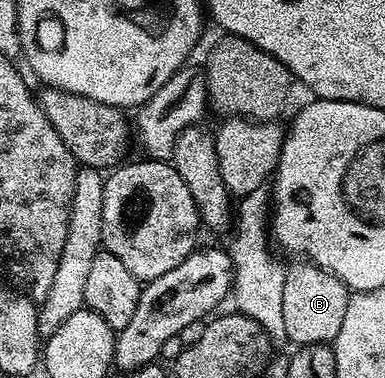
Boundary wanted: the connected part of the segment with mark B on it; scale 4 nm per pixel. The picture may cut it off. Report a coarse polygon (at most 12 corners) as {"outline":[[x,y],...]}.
{"outline":[[310,260],[284,275],[295,347],[333,343],[351,293]]}

